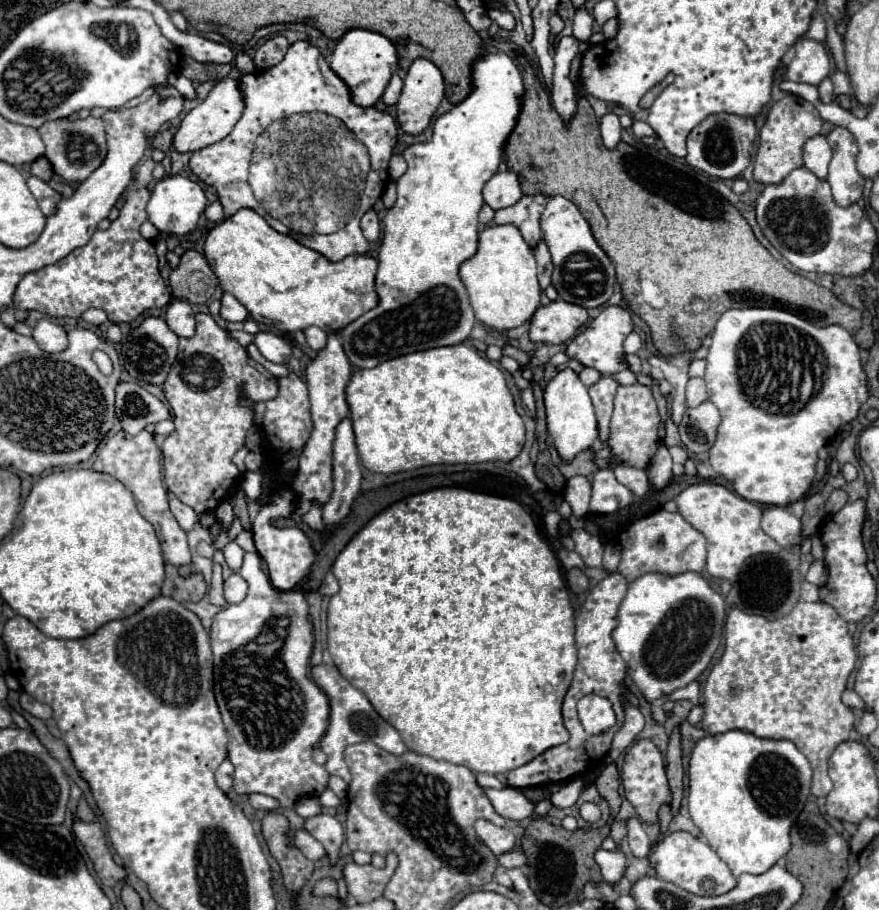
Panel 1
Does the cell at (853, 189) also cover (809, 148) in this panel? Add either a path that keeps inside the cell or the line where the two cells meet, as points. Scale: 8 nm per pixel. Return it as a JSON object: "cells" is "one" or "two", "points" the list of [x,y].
{"cells":"two","points":[[826,136],[827,142],[831,145],[832,148],[832,160],[828,169],[828,176],[826,180]]}

